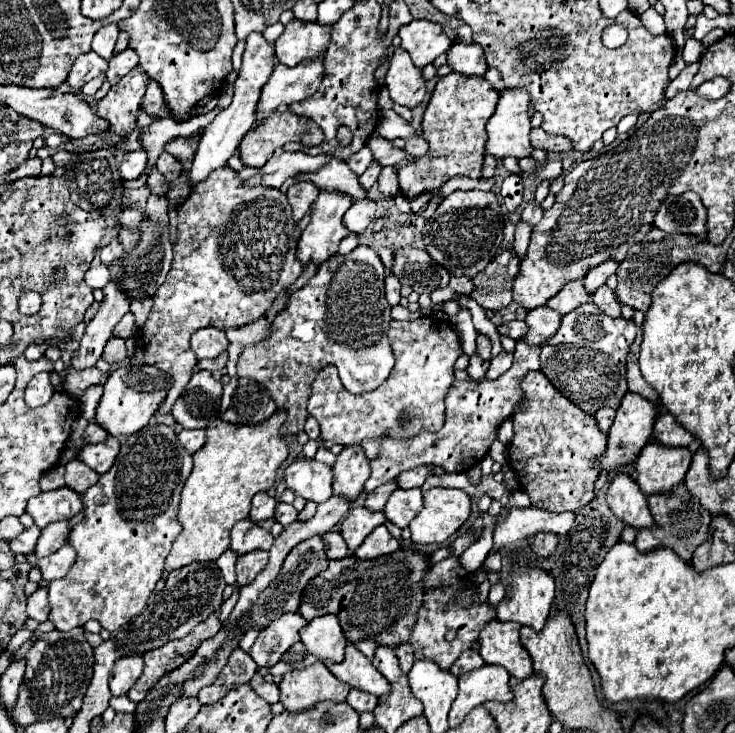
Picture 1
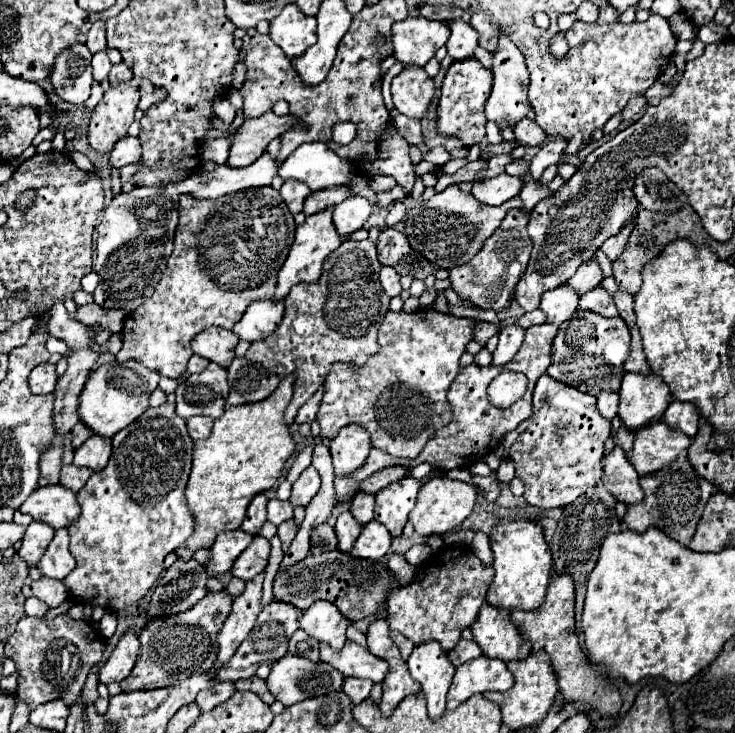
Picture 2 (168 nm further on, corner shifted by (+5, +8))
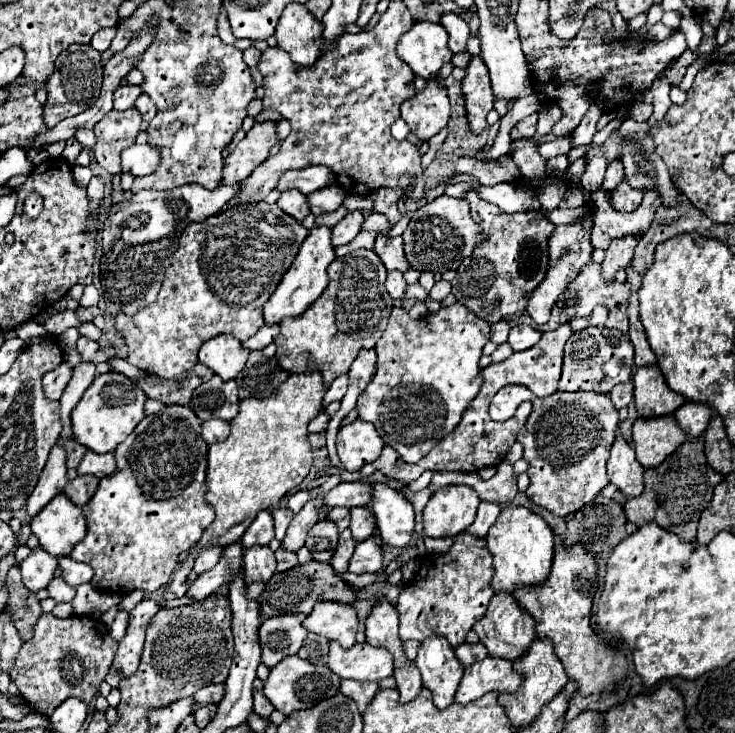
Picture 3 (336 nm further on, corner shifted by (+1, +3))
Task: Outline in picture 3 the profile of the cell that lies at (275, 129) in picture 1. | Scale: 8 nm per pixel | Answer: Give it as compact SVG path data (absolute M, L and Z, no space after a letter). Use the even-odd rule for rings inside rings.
M273 121L255 123L245 139L237 143L237 147L225 157L223 165L223 185L235 185L247 179L257 165L261 165L269 157L269 149L277 143L277 131Z

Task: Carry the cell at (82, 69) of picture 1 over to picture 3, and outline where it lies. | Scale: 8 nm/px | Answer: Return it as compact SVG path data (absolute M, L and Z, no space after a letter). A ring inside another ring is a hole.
M69 45L55 61L55 71L45 83L47 101L43 105L43 121L47 127L55 127L65 117L73 117L91 107L91 103L99 97L103 81L103 63L101 53L91 45Z

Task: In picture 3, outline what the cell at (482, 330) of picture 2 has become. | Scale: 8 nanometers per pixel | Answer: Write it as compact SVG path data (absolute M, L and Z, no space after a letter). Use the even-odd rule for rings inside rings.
M501 321L501 323L495 323L493 327L491 327L491 341L495 341L497 345L501 345L501 343L505 343L507 341L507 335L509 335L509 323L507 321Z

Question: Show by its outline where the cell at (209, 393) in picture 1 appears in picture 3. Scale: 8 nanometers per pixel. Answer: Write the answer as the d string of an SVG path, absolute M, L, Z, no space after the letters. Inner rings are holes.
M211 377L207 383L193 391L193 401L189 407L197 413L201 421L213 417L231 421L239 413L239 395L235 381L221 381L221 377Z

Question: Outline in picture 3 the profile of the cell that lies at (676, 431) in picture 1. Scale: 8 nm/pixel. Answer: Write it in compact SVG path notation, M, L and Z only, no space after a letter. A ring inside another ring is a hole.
M687 401L685 405L681 405L673 417L677 419L679 427L685 431L687 437L699 437L703 435L703 431L709 425L709 419L713 415L711 405L707 403L695 403L695 401Z

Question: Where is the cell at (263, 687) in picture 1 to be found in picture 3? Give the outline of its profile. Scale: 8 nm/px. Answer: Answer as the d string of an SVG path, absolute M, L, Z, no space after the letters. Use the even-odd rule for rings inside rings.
M255 679L253 683L253 711L259 715L259 717L269 717L273 713L273 705L269 703L269 699L263 695L263 689L261 689L261 679Z

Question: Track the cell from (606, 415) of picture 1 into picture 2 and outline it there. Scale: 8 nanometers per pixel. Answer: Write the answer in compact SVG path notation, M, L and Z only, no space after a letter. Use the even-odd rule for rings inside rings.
M601 392L597 396L597 410L607 420L613 420L613 416L617 414L617 404L619 404L619 396L615 392Z

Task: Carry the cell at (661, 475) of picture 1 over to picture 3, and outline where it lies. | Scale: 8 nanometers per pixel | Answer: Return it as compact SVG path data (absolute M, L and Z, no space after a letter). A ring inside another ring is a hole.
M673 415L663 417L639 417L633 423L633 445L637 453L637 461L649 469L653 465L659 465L681 441L685 441L685 433L681 433L681 427L677 425Z

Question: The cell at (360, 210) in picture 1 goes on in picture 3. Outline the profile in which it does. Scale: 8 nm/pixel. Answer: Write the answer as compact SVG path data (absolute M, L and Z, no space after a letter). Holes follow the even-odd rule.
M359 211L347 213L333 229L331 229L331 245L339 247L339 245L347 245L351 243L357 233L361 231L361 223L363 223L363 215Z

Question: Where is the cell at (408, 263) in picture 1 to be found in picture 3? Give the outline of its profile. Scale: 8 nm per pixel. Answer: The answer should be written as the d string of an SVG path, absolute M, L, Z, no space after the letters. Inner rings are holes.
M377 235L373 251L381 257L383 265L387 271L407 271L409 263L403 255L403 239L401 237L387 237L387 235Z

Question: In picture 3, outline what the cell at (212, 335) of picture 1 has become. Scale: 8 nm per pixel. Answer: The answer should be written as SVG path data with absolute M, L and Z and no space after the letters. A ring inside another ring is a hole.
M217 335L209 339L199 351L199 363L207 365L223 381L235 379L245 367L249 351L231 335Z

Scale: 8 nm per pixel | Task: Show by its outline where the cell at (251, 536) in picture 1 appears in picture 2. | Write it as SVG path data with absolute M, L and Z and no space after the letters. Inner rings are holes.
M241 528L221 532L217 536L213 548L211 548L213 558L211 558L211 562L205 564L209 568L209 574L211 576L219 576L223 572L229 572L233 562L235 562L235 558L247 548L247 544L251 540L253 540L253 534L243 532Z

